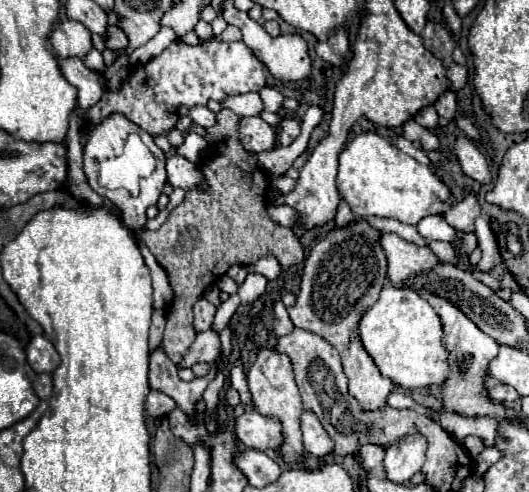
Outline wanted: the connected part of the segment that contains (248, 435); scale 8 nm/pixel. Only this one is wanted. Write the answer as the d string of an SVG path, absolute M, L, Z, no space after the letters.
M246 410L242 416L234 418L234 436L240 438L240 442L246 448L256 450L274 450L280 446L282 440L282 428L278 420L272 420L268 416L260 416L256 410Z

